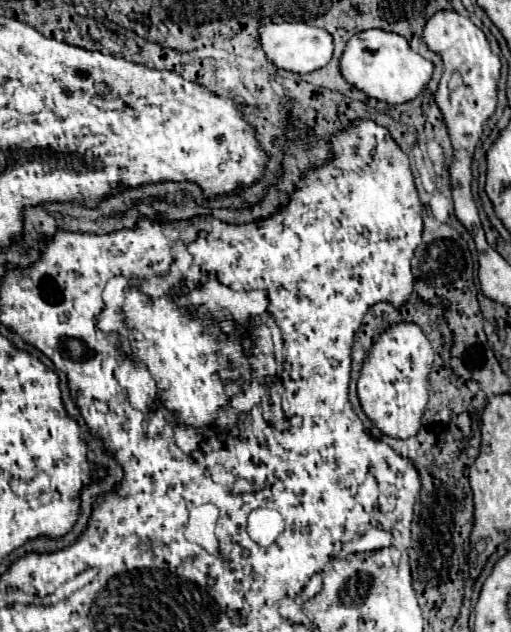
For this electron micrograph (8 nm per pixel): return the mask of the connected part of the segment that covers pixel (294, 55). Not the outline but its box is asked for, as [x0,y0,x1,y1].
[260,22,334,74]

